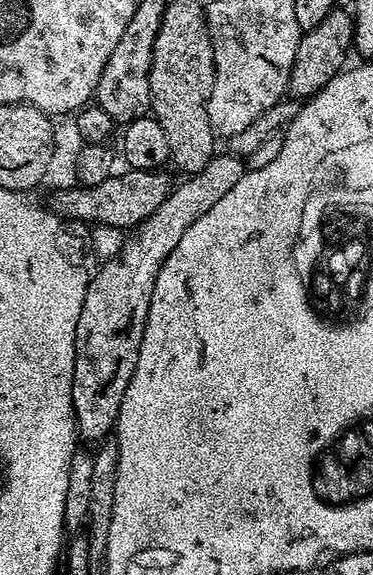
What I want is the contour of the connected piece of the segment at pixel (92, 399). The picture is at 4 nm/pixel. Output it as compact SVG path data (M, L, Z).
M232 154L214 155L213 159L207 162L203 170L193 175L186 175L181 185L174 187L169 196L142 224L137 225L128 233L124 244L114 256L106 259L101 265L102 268L94 274L85 285L85 297L83 298L83 310L77 315L77 333L75 334L75 350L77 357L73 363L73 385L71 386L71 398L73 399L73 413L77 419L77 434L82 441L94 440L100 442L105 436L112 433L117 426L117 415L121 409L123 398L127 394L127 386L135 374L135 366L139 362L139 346L143 342L143 330L147 322L147 314L151 306L151 294L155 290L155 282L159 278L159 270L163 262L179 246L179 238L223 194L227 194L243 178L246 172L246 161L240 156Z

